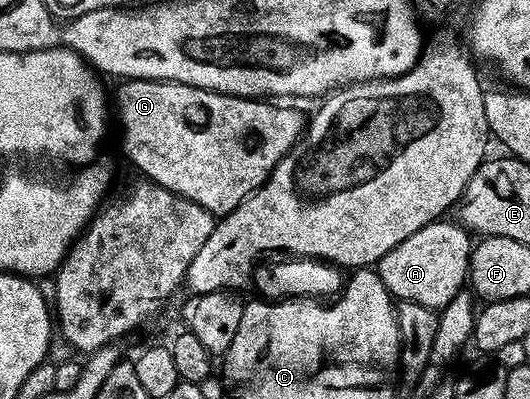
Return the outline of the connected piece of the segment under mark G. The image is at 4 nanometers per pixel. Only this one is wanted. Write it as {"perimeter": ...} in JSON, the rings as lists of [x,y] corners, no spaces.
{"perimeter":[[[128,79],[118,84],[119,92],[116,93],[115,99],[119,102],[119,123],[123,126],[123,147],[131,154],[131,159],[135,162],[135,167],[139,171],[144,171],[146,178],[152,183],[158,184],[159,187],[165,187],[170,191],[177,193],[201,205],[205,210],[210,211],[216,217],[230,215],[233,208],[243,202],[248,195],[254,193],[257,188],[266,183],[271,170],[289,153],[291,146],[297,142],[300,135],[305,130],[305,115],[299,111],[294,111],[291,107],[278,107],[278,102],[264,101],[259,97],[244,97],[241,95],[223,95],[219,91],[210,91],[201,89],[193,85],[184,83],[174,83],[164,79]]]}

